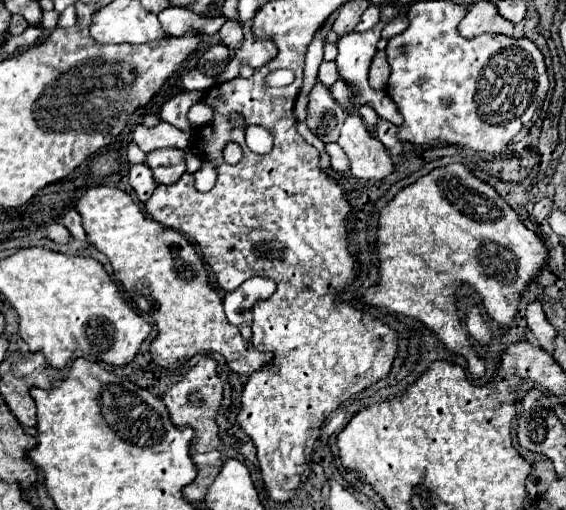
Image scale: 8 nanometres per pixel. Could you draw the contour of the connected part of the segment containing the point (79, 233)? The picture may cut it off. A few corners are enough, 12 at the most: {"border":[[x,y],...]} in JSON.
{"border":[[77,210],[63,216],[63,224],[73,238],[85,240]]}

